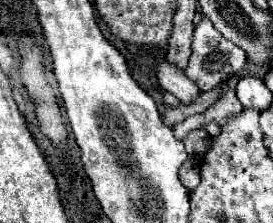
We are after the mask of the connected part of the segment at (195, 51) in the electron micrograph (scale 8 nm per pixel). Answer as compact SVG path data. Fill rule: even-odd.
M201 18L201 22L195 28L195 36L193 36L193 44L191 44L191 56L189 56L185 74L199 86L199 90L205 92L205 90L213 90L215 86L219 86L225 78L241 72L245 66L245 60L247 60L247 56L239 46L235 46L233 42L223 38L221 32L217 32L213 28L209 18Z

